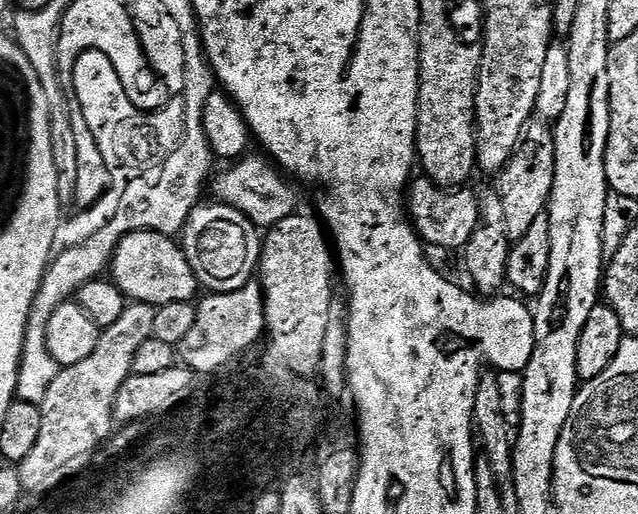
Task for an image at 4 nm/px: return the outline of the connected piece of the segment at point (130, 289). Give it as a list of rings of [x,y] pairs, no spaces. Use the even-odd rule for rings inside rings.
[[[142,231],[127,233],[117,241],[111,259],[112,283],[125,296],[126,301],[134,304],[152,304],[159,309],[169,303],[192,301],[199,292],[197,279],[178,241],[161,232]]]

